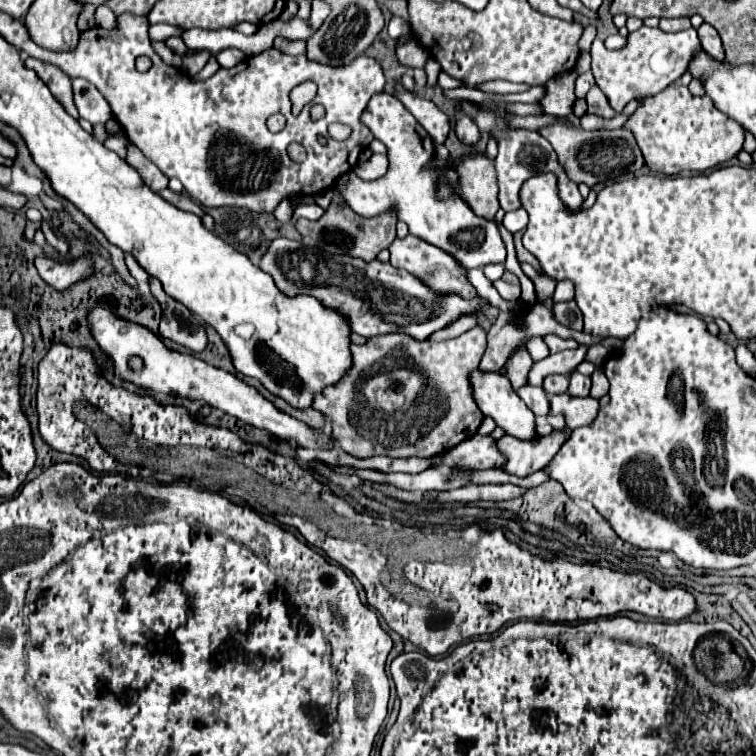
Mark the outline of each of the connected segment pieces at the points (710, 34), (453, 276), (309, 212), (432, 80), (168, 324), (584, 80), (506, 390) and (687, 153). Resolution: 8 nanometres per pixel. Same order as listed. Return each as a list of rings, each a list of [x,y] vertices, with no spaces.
[[[703,23],[703,25],[697,29],[697,35],[699,35],[699,39],[701,39],[701,47],[703,47],[713,59],[717,59],[717,61],[723,61],[723,59],[725,59],[725,49],[723,49],[721,37],[719,37],[719,33],[717,33],[711,25]]]
[[[407,235],[405,239],[395,239],[389,247],[391,251],[391,265],[397,269],[405,269],[413,275],[417,275],[421,281],[425,281],[425,285],[429,285],[431,289],[437,291],[455,291],[465,299],[473,299],[477,297],[477,291],[473,289],[473,285],[469,283],[469,279],[465,277],[465,269],[459,267],[459,263],[445,251],[441,251],[439,247],[433,247],[429,243],[425,243],[423,239],[415,239],[413,235]]]
[[[297,205],[295,211],[293,211],[293,221],[299,219],[299,217],[305,217],[305,219],[319,219],[323,215],[323,209],[317,207],[317,205]]]
[[[430,57],[424,67],[427,74],[427,86],[434,86],[437,84],[437,79],[442,70],[440,64],[432,57]]]
[[[149,279],[149,289],[153,297],[161,303],[163,309],[163,319],[159,333],[165,339],[171,339],[179,345],[185,345],[187,349],[193,349],[195,353],[201,353],[207,345],[207,333],[205,333],[205,323],[197,319],[185,305],[177,303],[173,297],[165,295],[161,283],[157,279]]]
[[[591,71],[579,75],[579,77],[577,77],[577,83],[575,83],[575,95],[577,95],[579,99],[583,99],[593,85],[595,85],[595,79],[593,79],[593,73],[591,73]]]
[[[475,369],[469,375],[469,383],[473,389],[473,399],[483,415],[491,417],[501,429],[505,429],[507,435],[513,435],[517,439],[535,439],[535,415],[533,411],[519,399],[515,389],[511,387],[511,381],[501,375],[499,371],[481,371]]]
[[[669,85],[665,91],[641,99],[641,107],[631,115],[625,129],[633,131],[645,165],[655,173],[677,175],[681,171],[703,173],[733,157],[743,149],[745,129],[717,111],[713,99],[695,97],[683,85]]]

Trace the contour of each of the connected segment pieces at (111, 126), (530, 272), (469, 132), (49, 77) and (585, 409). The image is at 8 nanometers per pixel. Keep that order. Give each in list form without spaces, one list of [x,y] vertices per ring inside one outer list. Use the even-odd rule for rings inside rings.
[[[111,119],[111,123],[107,121],[105,127],[107,127],[107,131],[111,133],[111,139],[105,141],[105,147],[111,149],[111,151],[115,151],[121,159],[125,159],[125,151],[127,151],[127,137],[125,137],[123,129],[119,127],[119,123],[117,123],[115,119]]]
[[[523,263],[521,269],[523,269],[523,273],[533,281],[539,303],[543,303],[545,299],[551,299],[551,297],[553,297],[553,291],[555,291],[555,285],[557,285],[555,279],[549,279],[549,275],[537,271],[537,269],[535,269],[533,265],[529,265],[529,263]]]
[[[461,111],[455,113],[455,131],[457,131],[457,137],[469,145],[475,145],[479,141],[479,127]]]
[[[29,57],[29,59],[25,61],[25,65],[27,65],[29,69],[33,69],[33,71],[39,75],[41,81],[47,83],[47,87],[49,87],[51,93],[59,99],[59,103],[63,105],[63,109],[65,109],[71,117],[79,119],[77,109],[75,109],[75,105],[73,105],[71,79],[69,79],[57,65],[49,65],[49,63],[37,61],[37,59],[33,59],[33,57]]]
[[[569,393],[551,397],[551,415],[563,415],[567,427],[577,429],[587,425],[599,411],[599,401],[593,397],[571,397]]]

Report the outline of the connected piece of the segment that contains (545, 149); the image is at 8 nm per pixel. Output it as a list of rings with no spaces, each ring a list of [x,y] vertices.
[[[463,101],[461,107],[475,119],[475,123],[481,125],[481,131],[489,131],[493,135],[497,135],[499,141],[499,161],[497,161],[497,179],[499,179],[499,203],[503,211],[513,211],[521,207],[521,199],[519,199],[519,191],[521,185],[525,183],[525,179],[529,179],[531,175],[539,175],[539,173],[553,173],[557,175],[557,189],[561,195],[561,201],[569,207],[569,209],[579,209],[583,203],[583,197],[577,189],[577,185],[565,175],[563,167],[557,161],[557,155],[551,147],[551,143],[547,139],[543,139],[541,135],[537,135],[537,131],[525,131],[525,129],[517,129],[517,131],[507,131],[507,113],[503,111],[505,105],[499,105],[491,111],[477,111],[477,107],[473,103]]]

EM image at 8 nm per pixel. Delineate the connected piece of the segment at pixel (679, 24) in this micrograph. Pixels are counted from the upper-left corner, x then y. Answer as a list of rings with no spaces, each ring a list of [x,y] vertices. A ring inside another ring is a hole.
[[[683,17],[683,19],[661,19],[661,23],[659,23],[659,29],[665,33],[677,33],[677,31],[683,31],[689,27],[691,27],[691,23],[687,17]]]

